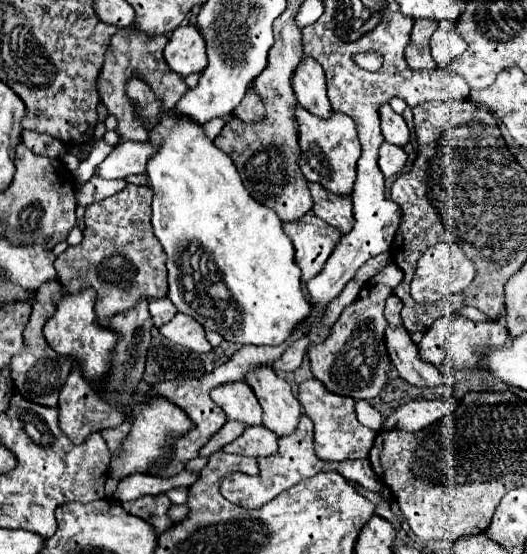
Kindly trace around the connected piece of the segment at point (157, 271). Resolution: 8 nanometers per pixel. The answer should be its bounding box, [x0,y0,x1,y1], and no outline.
[55,183,167,323]

